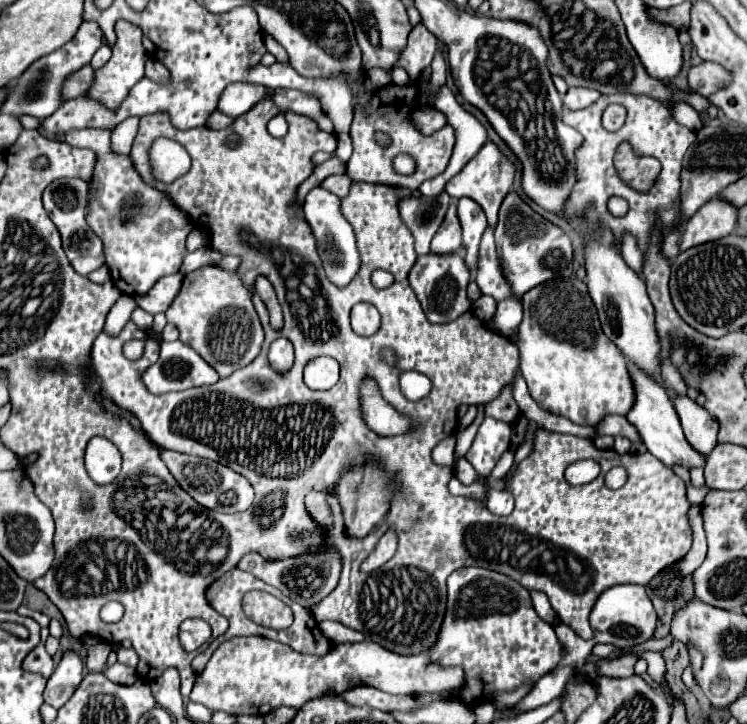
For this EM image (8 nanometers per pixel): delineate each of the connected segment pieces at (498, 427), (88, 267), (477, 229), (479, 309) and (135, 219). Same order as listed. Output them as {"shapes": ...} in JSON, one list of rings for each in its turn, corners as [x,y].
{"shapes":[[[[484,418],[472,442],[472,448],[466,454],[466,460],[476,468],[478,474],[490,476],[494,464],[498,462],[498,456],[502,456],[502,452],[508,450],[510,436],[512,436],[510,424],[498,422],[494,418]]],[[[78,258],[72,262],[72,268],[80,274],[80,276],[88,276],[90,272],[94,272],[96,268],[100,268],[104,264],[104,258]]],[[[460,198],[458,200],[458,218],[462,224],[462,244],[464,244],[464,260],[470,268],[472,276],[478,272],[478,244],[482,240],[482,232],[486,230],[486,214],[474,200]]],[[[482,295],[474,304],[472,304],[472,308],[474,308],[474,312],[476,312],[476,316],[478,318],[482,318],[482,320],[487,321],[493,317],[496,312],[497,302],[495,299],[488,295]]],[[[84,128],[64,134],[70,146],[90,148],[98,154],[88,202],[88,226],[104,242],[106,264],[114,286],[128,296],[142,296],[168,274],[176,274],[186,258],[186,236],[196,228],[194,222],[164,192],[144,182],[130,156],[118,156],[110,148],[110,128]]]]}

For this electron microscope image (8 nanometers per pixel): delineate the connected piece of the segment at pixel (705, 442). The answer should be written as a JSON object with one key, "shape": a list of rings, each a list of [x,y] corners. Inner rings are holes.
{"shape":[[[668,390],[672,404],[676,406],[676,412],[680,416],[682,428],[684,428],[684,436],[686,440],[704,456],[710,454],[710,450],[714,448],[716,438],[718,438],[718,420],[714,420],[714,416],[710,416],[710,412],[706,412],[706,408],[702,404],[698,404],[696,400],[676,394],[674,390]]]}

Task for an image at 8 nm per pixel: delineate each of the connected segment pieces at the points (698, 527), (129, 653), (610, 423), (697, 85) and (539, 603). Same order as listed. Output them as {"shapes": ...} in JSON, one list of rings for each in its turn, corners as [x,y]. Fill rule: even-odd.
{"shapes":[[[[700,504],[690,506],[690,524],[692,524],[692,532],[694,532],[692,550],[678,564],[670,566],[670,572],[680,574],[680,578],[692,574],[706,558],[706,534],[704,534],[702,516],[700,516]]],[[[118,648],[116,650],[116,654],[118,654],[118,662],[122,662],[122,664],[126,664],[126,666],[130,666],[130,668],[136,668],[136,664],[138,664],[138,656],[136,656],[136,652],[130,648]]],[[[606,416],[600,422],[596,432],[598,434],[608,434],[608,436],[624,436],[624,438],[636,442],[636,444],[642,442],[642,440],[638,440],[638,432],[634,432],[634,426],[626,420],[626,416]]],[[[702,62],[702,64],[690,68],[688,82],[690,82],[692,90],[696,90],[698,94],[708,98],[710,94],[718,92],[718,88],[724,88],[726,84],[730,84],[730,72],[726,72],[722,68],[722,64]]],[[[532,592],[532,600],[534,600],[534,608],[536,608],[536,612],[548,622],[548,624],[556,624],[556,614],[554,614],[554,610],[550,608],[550,602],[548,602],[548,598],[542,594],[542,592]]]]}

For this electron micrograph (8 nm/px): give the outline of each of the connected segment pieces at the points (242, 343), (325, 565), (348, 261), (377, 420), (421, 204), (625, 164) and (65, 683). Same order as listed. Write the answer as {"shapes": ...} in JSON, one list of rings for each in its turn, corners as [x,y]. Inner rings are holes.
{"shapes":[[[[216,264],[202,266],[184,276],[178,296],[166,310],[166,318],[180,330],[180,342],[194,348],[220,378],[250,364],[264,342],[264,330],[254,310],[250,290],[242,284],[238,272],[228,272]]],[[[248,552],[240,562],[238,568],[252,572],[256,578],[260,578],[262,582],[276,586],[284,596],[288,596],[290,600],[302,604],[304,608],[310,608],[312,604],[320,602],[324,596],[328,596],[334,586],[338,584],[338,576],[340,576],[340,558],[336,552],[320,552],[320,554],[302,554],[298,558],[288,558],[288,560],[266,560],[262,556],[258,556],[256,552]]],[[[316,186],[314,190],[308,192],[306,200],[304,200],[304,218],[312,228],[312,234],[316,238],[316,246],[318,246],[318,254],[322,258],[322,266],[324,272],[328,276],[328,280],[334,286],[348,286],[350,280],[354,280],[354,274],[358,274],[360,268],[360,256],[358,256],[358,248],[356,248],[356,236],[354,236],[354,228],[350,226],[350,222],[342,216],[340,210],[340,198],[334,196],[332,192],[326,192],[324,188]]],[[[362,380],[360,396],[362,418],[366,420],[368,428],[372,428],[376,434],[402,434],[410,426],[410,420],[406,416],[398,414],[390,404],[382,400],[378,384],[374,384],[374,380]]],[[[442,192],[442,196],[404,196],[398,204],[400,218],[406,228],[412,232],[416,244],[416,254],[430,252],[430,240],[440,228],[446,210],[450,204],[450,196]]],[[[622,144],[614,156],[614,164],[618,168],[618,174],[626,184],[640,192],[648,192],[654,184],[654,178],[660,174],[660,162],[646,156],[632,156],[628,144]]],[[[66,652],[56,670],[52,672],[52,676],[48,678],[44,702],[54,708],[62,708],[62,704],[66,704],[66,700],[70,700],[70,696],[76,692],[82,678],[84,678],[84,662],[80,660],[78,654]]]]}

